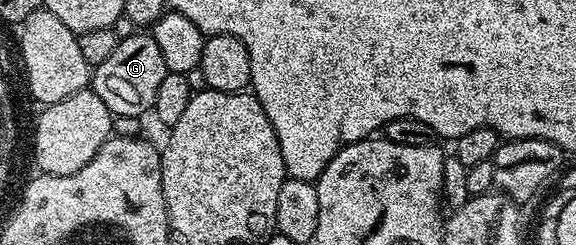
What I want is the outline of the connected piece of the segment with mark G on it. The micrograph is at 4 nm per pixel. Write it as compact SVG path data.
M134 31L132 36L118 40L113 51L107 58L107 62L96 65L91 72L91 87L103 102L113 112L114 117L136 116L144 117L144 112L148 113L155 102L155 93L159 91L159 85L163 83L166 74L166 66L163 58L163 51L160 50L156 38L152 34L146 34L144 31Z

